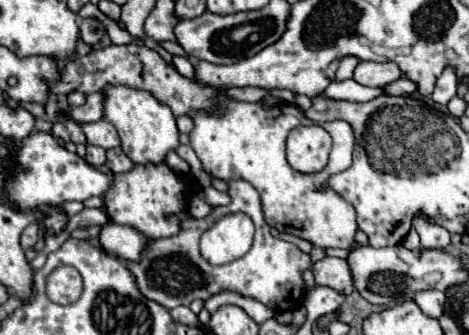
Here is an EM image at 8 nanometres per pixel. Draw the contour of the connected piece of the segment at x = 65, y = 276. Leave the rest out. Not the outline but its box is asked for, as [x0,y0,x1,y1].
[47,268,81,304]

